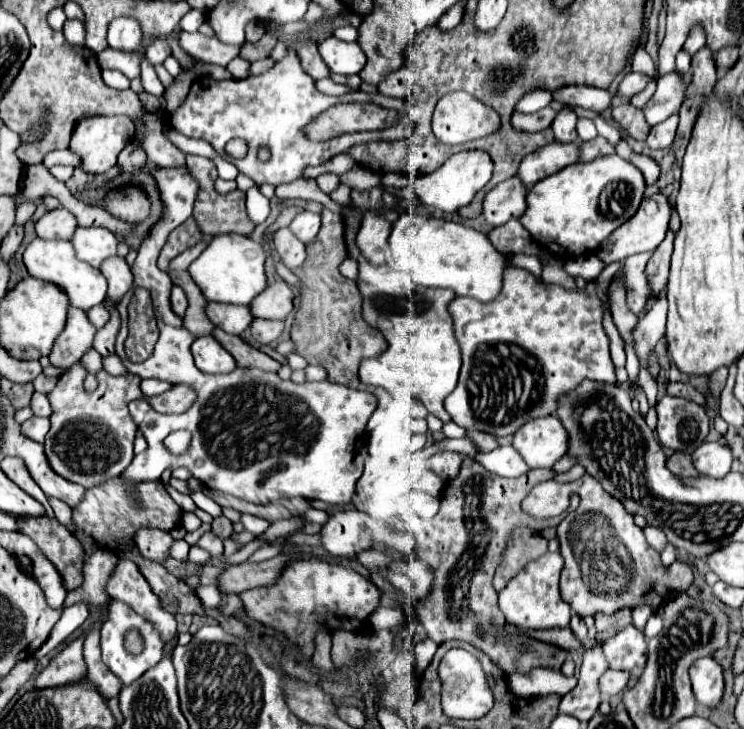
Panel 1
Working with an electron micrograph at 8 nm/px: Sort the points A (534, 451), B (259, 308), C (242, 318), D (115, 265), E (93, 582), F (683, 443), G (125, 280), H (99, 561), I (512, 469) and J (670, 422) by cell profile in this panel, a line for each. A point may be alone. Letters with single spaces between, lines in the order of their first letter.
A
B
C
D G
E H
F J
I

